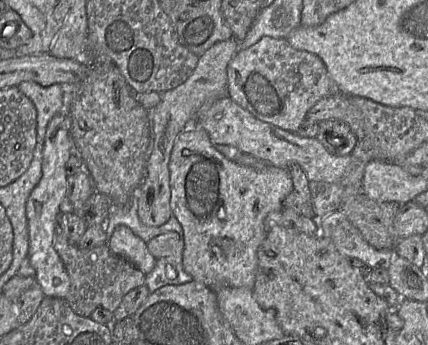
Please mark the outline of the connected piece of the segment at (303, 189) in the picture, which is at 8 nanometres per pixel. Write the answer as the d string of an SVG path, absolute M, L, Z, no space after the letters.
M297 164L291 165L288 172L293 183L293 191L284 200L284 209L292 209L304 217L314 219L315 211L306 173Z

